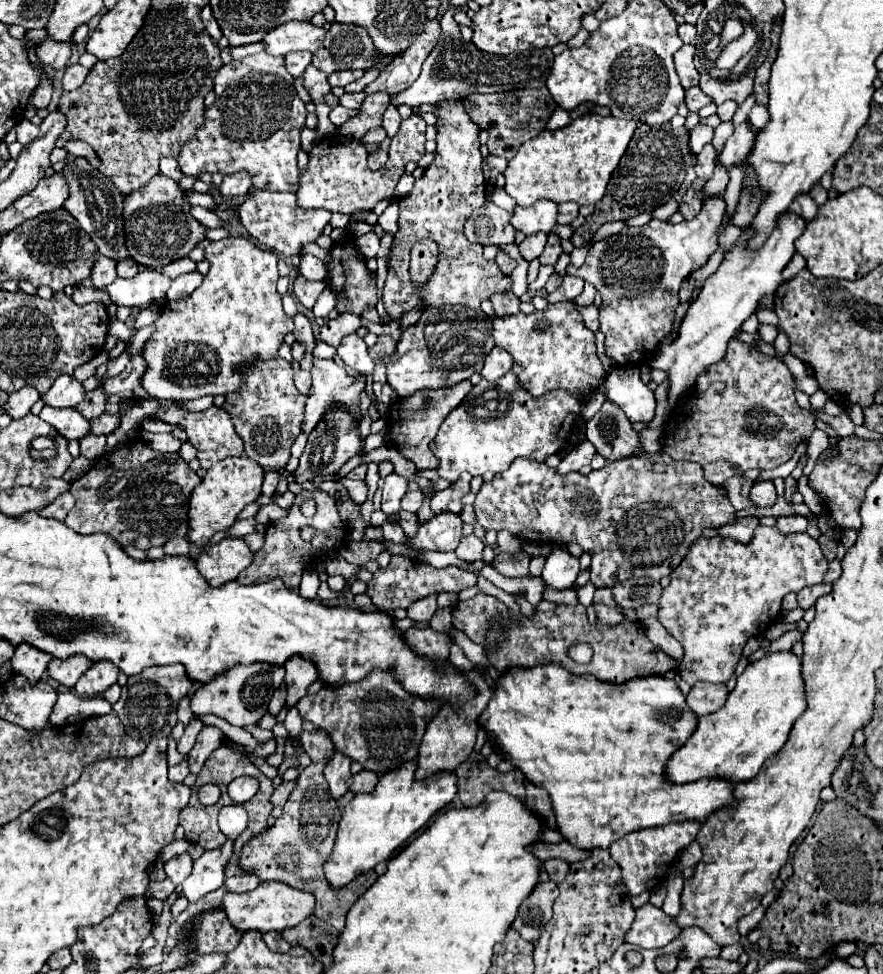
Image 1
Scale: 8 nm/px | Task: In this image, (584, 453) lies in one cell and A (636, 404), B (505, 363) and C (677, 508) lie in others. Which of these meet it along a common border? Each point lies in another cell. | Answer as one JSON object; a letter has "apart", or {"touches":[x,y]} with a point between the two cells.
{"A":"apart","B":"apart","C":{"touches":[566,473]}}

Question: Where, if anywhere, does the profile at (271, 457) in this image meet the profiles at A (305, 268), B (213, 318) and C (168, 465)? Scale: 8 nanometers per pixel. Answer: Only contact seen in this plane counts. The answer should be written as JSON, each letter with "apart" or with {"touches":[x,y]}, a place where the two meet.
{"A":"apart","B":{"touches":[240,373]},"C":"apart"}

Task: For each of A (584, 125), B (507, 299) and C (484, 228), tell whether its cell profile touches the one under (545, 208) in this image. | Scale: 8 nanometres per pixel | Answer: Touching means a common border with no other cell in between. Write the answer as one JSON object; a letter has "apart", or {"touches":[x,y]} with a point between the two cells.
{"A":{"touches":[537,200]},"B":"apart","C":{"touches":[511,223]}}

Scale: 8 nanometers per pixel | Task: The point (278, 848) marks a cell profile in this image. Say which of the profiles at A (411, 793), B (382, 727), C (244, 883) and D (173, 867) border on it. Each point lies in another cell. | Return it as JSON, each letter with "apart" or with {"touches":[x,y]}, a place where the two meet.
{"A":{"touches":[327,858]},"B":{"touches":[327,736]},"C":{"touches":[253,873]},"D":"apart"}

